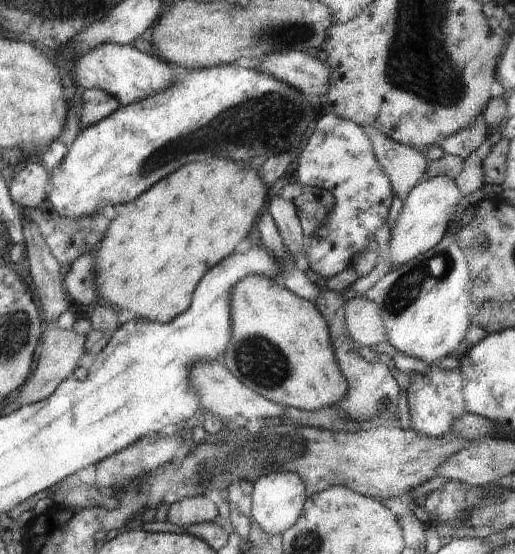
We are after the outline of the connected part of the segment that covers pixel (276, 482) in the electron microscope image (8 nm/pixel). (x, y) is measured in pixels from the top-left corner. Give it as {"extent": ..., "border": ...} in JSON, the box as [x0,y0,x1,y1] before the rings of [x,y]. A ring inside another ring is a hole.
{"extent":[250,472,306,534],"border":[[[272,472],[266,476],[260,476],[254,482],[251,493],[250,517],[266,534],[282,534],[290,529],[302,516],[306,494],[304,494],[304,480],[294,472]]]}

